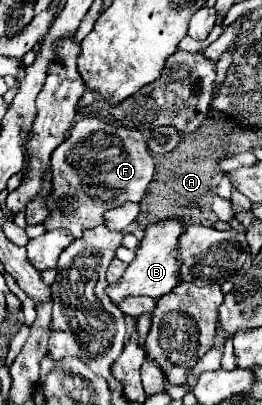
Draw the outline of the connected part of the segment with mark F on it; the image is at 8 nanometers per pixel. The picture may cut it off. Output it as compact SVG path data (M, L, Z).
M97 117L75 121L67 141L63 141L63 145L51 155L51 193L45 201L49 209L45 229L53 231L63 227L79 237L87 227L103 225L109 209L115 209L129 199L143 199L153 173L153 155L141 131Z

